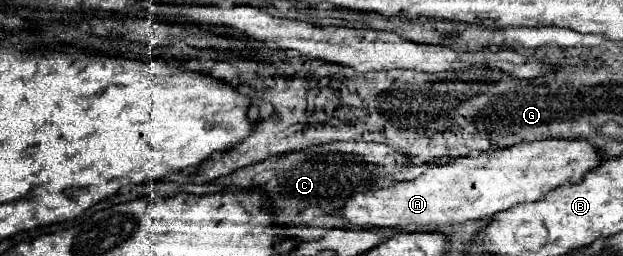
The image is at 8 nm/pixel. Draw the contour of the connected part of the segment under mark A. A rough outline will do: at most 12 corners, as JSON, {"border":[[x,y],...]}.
{"border":[[544,139],[352,195],[346,229],[486,219],[578,183],[588,141]]}

